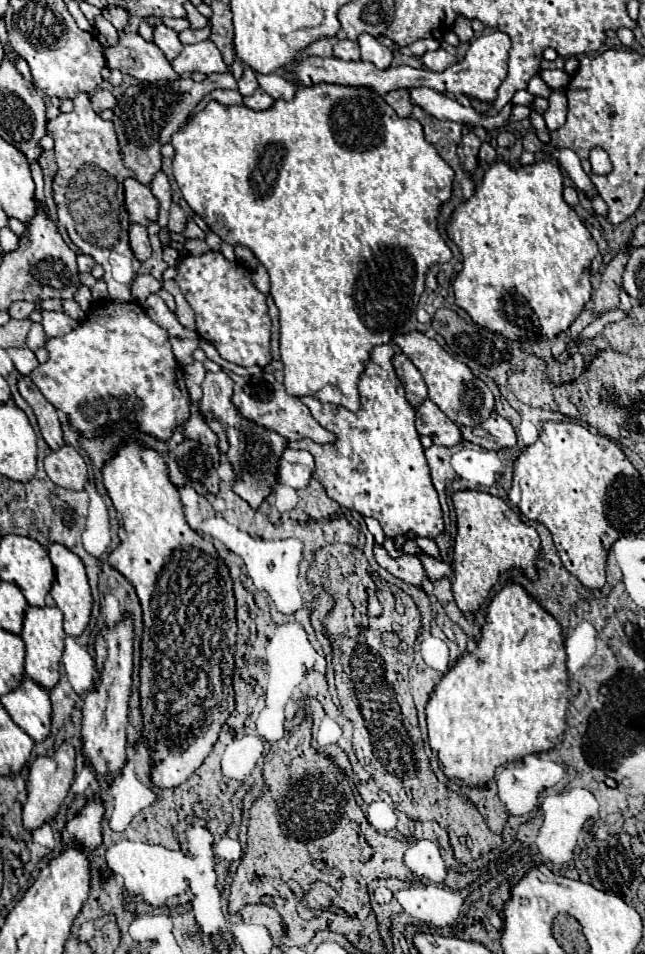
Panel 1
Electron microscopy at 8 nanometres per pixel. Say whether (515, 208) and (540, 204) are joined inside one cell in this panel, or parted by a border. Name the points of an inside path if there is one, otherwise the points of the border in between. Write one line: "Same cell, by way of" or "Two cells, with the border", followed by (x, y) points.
Same cell, by way of (527, 211)

